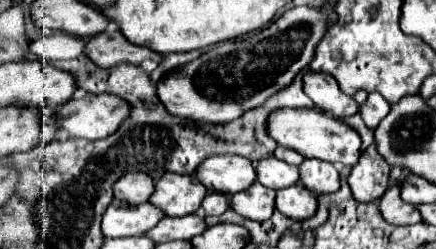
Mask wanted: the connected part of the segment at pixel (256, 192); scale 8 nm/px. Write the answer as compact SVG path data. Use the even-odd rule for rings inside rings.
M255 182L249 190L231 196L231 208L249 220L265 222L275 212L275 190L265 190L265 186Z

